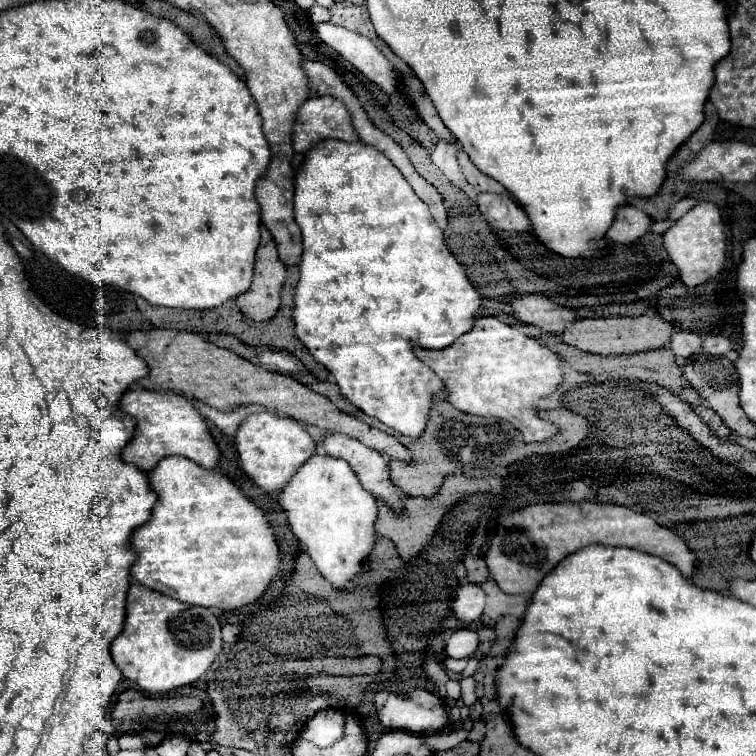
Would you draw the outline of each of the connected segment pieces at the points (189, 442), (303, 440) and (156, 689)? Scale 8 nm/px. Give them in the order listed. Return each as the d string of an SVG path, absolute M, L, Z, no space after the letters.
M128 390L120 398L120 410L136 420L134 436L122 450L122 460L150 472L158 460L166 456L184 456L202 468L214 468L218 464L218 446L214 444L208 426L200 412L180 394L154 392L154 390Z
M260 412L260 414L250 414L236 430L234 434L234 450L238 452L238 462L240 468L266 492L280 492L282 486L290 480L290 476L298 470L302 462L306 462L310 456L316 454L316 444L308 436L308 432L298 424L296 420L288 416L278 416L274 412Z
M132 584L126 596L126 620L118 638L112 642L112 660L124 674L124 678L132 680L140 690L150 694L166 694L178 686L186 686L196 682L216 660L222 650L220 622L210 608L184 604L176 598L164 596L142 584Z

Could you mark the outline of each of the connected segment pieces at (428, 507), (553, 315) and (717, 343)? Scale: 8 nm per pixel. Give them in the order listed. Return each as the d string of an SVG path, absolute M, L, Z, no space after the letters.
M456 474L456 476L446 476L444 478L444 484L440 486L440 492L436 492L436 496L430 496L430 498L416 498L416 496L404 496L404 510L402 514L398 512L392 512L392 508L388 508L382 500L380 500L380 506L378 506L378 520L374 524L376 528L376 534L378 536L386 536L394 542L398 554L404 558L404 560L410 560L414 558L418 552L422 552L428 544L430 544L430 538L434 538L434 532L438 530L440 526L440 518L448 512L448 508L452 504L456 504L462 496L466 494L474 494L474 492L488 492L490 490L490 484L486 480L476 480L476 478L466 478L462 474Z
M514 296L510 306L516 320L540 326L546 332L562 332L572 320L576 320L572 310L558 306L546 296Z
M704 336L702 348L712 356L720 356L720 354L726 354L728 350L732 350L732 344L724 336Z

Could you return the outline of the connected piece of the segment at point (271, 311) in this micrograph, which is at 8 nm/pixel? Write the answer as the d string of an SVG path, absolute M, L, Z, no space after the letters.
M260 226L260 246L254 262L254 278L246 292L236 298L238 308L254 322L270 320L280 306L280 288L286 280L286 266L278 258L276 242L268 228Z

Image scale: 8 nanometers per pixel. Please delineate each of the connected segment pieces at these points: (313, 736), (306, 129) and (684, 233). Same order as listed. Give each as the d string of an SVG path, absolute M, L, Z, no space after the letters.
M334 708L320 710L306 722L300 736L322 748L332 746L336 740L340 740L340 736L344 736L344 714Z
M334 96L308 98L300 108L292 128L292 146L304 154L320 140L358 140L346 106Z
M700 202L662 234L662 246L672 264L678 268L678 280L682 284L698 286L704 284L708 278L714 278L726 262L726 236L720 210L712 202Z

